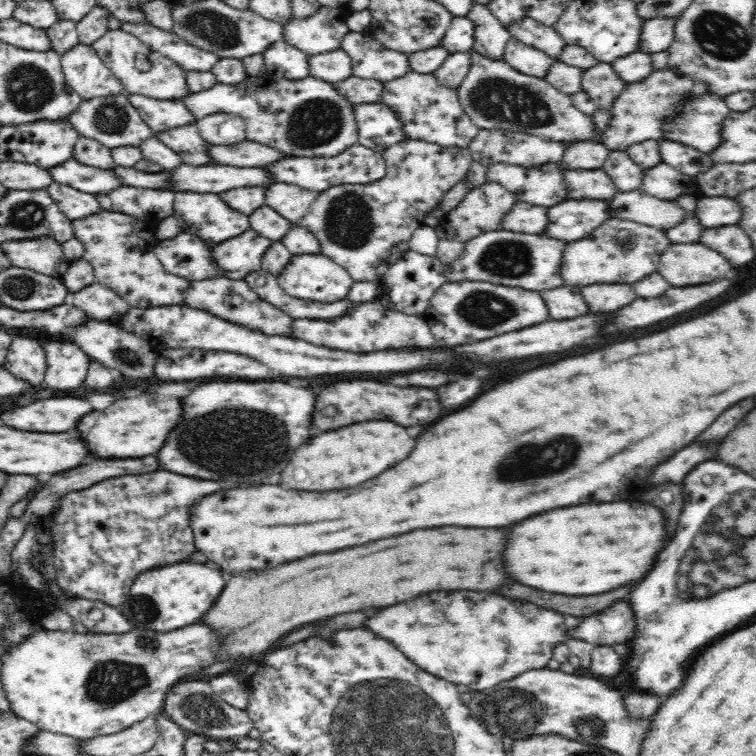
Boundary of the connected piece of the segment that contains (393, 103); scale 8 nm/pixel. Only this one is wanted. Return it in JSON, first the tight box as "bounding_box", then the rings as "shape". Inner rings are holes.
{"bounding_box":[378,71,479,148],"shape":[[[410,71],[405,76],[382,84],[378,103],[388,105],[402,121],[405,138],[439,144],[441,148],[468,148],[479,128],[472,124],[460,101],[457,89],[440,85],[433,74]]]}

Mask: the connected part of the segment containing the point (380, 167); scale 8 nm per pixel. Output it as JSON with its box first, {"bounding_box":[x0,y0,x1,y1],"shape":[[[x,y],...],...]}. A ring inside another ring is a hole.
{"bounding_box":[266,144,387,194],"shape":[[[360,144],[348,148],[346,152],[332,158],[282,158],[280,162],[268,164],[266,168],[268,168],[268,172],[272,174],[274,182],[290,182],[290,184],[298,184],[298,186],[308,188],[308,190],[314,190],[318,194],[334,185],[367,185],[380,180],[387,172],[383,154],[360,146]]]}

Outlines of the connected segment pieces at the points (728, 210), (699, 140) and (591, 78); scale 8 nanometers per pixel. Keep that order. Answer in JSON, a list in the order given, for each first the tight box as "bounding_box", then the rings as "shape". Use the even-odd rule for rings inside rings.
[{"bounding_box":[696,198,742,228],"shape":[[[702,198],[696,208],[696,218],[704,228],[718,228],[718,226],[728,226],[736,224],[740,220],[742,212],[740,206],[732,198]]]},{"bounding_box":[662,92,730,152],"shape":[[[708,92],[702,96],[696,94],[694,98],[682,98],[674,110],[676,112],[670,112],[670,116],[662,118],[664,138],[688,144],[688,146],[698,148],[702,152],[712,152],[722,142],[722,138],[720,138],[722,136],[722,122],[730,114],[730,108],[726,106],[724,98],[720,98],[716,94],[708,94]],[[664,120],[666,120],[666,128],[664,128]]]},{"bounding_box":[582,63,627,110],"shape":[[[598,63],[583,70],[582,91],[594,101],[598,109],[608,110],[614,98],[626,86],[627,84],[616,75],[611,63]]]}]

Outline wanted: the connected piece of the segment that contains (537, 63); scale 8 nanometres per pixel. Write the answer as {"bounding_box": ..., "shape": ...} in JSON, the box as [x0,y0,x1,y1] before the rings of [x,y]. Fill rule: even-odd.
{"bounding_box":[503,37,555,79],"shape":[[[513,37],[507,43],[503,59],[518,72],[542,79],[545,79],[548,69],[555,61],[545,52],[527,46]]]}

